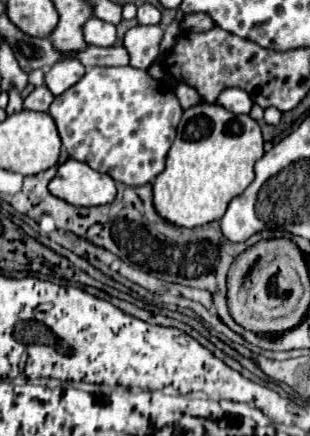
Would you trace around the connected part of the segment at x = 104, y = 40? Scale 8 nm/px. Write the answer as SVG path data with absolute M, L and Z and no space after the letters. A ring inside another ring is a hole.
M93 16L83 26L83 38L87 44L93 44L93 46L113 46L115 26Z

